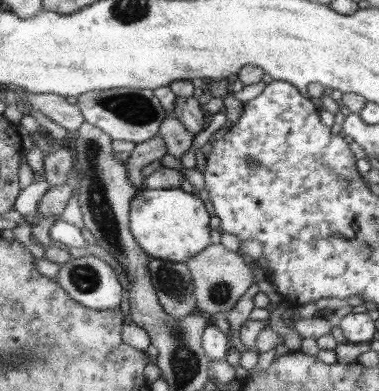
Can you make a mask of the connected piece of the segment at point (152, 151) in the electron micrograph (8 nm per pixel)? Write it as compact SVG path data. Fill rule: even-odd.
M157 134L150 140L136 144L135 148L130 151L130 157L126 162L130 181L136 189L143 189L145 178L141 176L140 170L146 167L149 162L161 160L163 155L168 153L163 138Z

